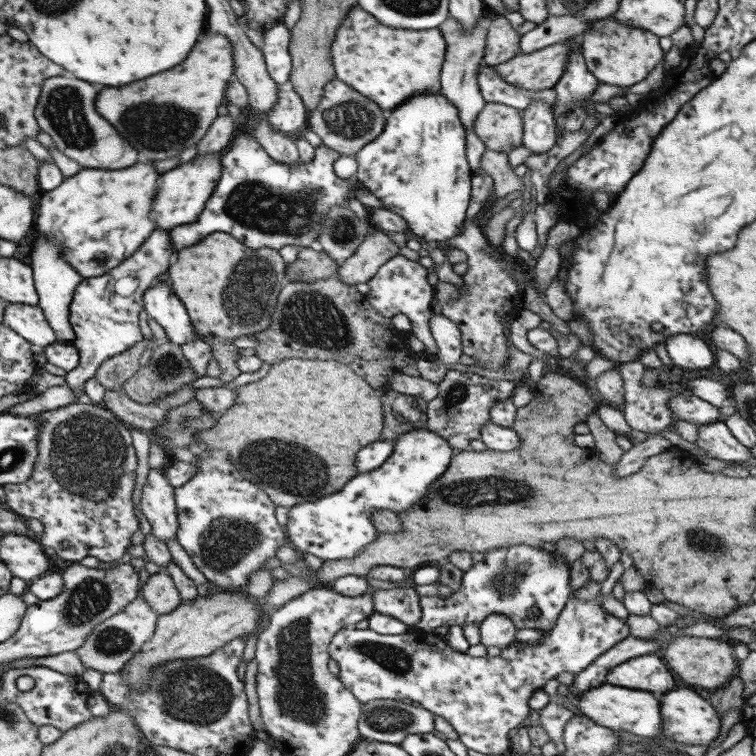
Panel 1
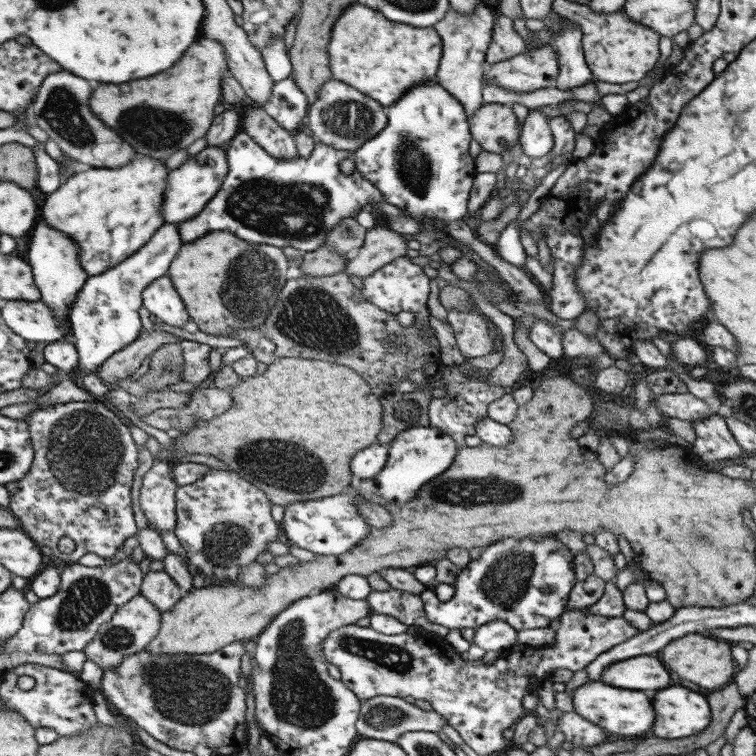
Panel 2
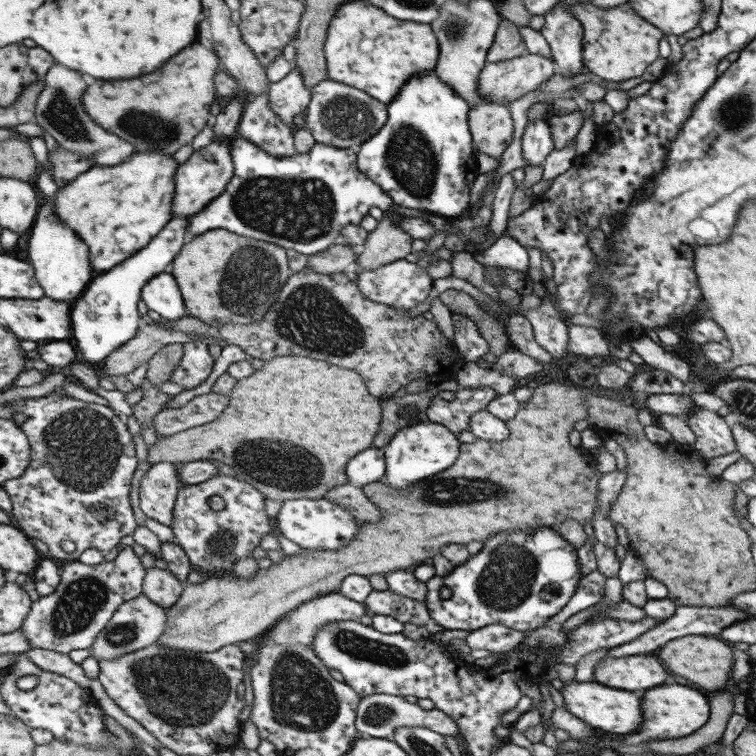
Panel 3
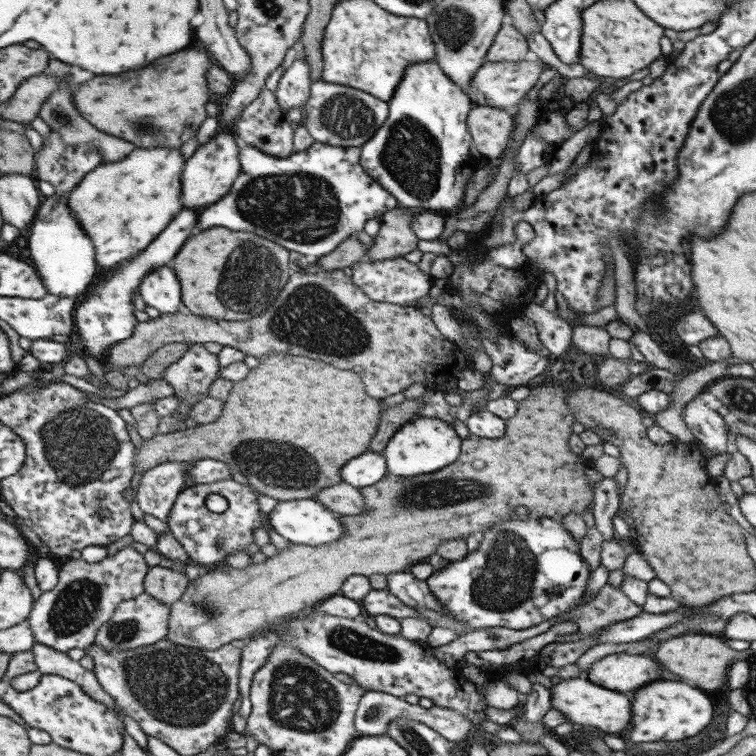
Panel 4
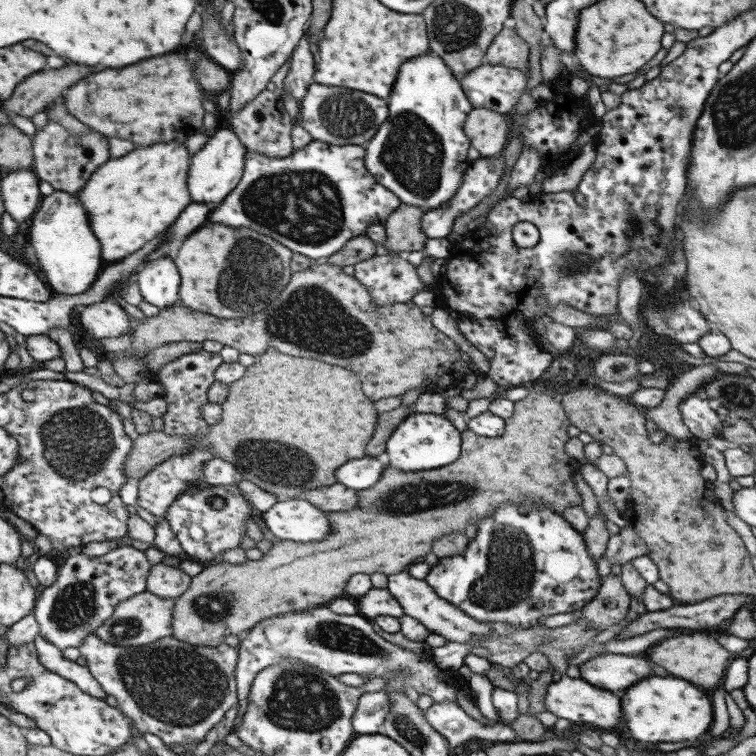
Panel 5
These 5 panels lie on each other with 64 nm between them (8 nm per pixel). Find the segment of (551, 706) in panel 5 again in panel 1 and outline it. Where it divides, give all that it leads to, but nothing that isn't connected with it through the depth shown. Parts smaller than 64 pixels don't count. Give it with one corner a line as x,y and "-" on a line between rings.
603,683
596,687
585,689
576,700
576,708
581,712
581,715
613,732
627,732
647,740
657,740
657,742
669,739
664,738
663,733
661,733
661,717
659,702
657,702
659,698
655,694

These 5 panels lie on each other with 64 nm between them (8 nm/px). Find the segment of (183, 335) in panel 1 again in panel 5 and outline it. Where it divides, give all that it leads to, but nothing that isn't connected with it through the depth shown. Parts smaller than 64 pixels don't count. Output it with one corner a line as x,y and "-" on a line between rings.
170,257
147,260
137,270
135,281
141,298
158,309
179,303
180,276

